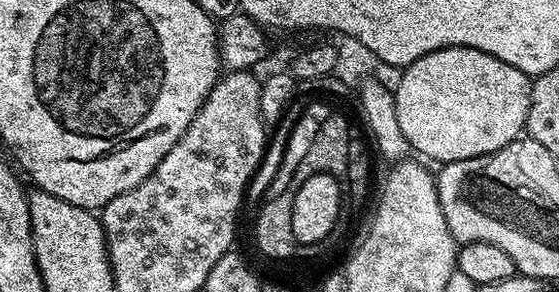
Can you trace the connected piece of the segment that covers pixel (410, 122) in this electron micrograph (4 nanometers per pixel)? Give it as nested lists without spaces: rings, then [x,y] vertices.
[[[445,47],[412,61],[401,72],[398,87],[393,88],[396,116],[404,137],[419,156],[435,159],[438,165],[491,155],[519,138],[526,131],[530,108],[531,76],[520,69],[471,47]]]

